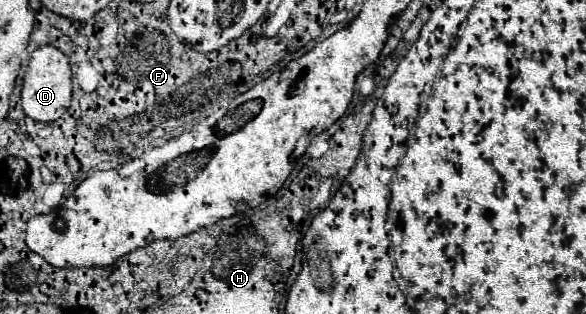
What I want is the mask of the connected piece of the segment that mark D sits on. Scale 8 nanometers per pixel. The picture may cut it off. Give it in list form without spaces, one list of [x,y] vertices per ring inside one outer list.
[[[40,45],[32,53],[30,63],[24,71],[20,95],[22,95],[22,109],[30,119],[38,123],[50,123],[60,119],[68,111],[72,97],[72,71],[68,57],[52,45]]]

